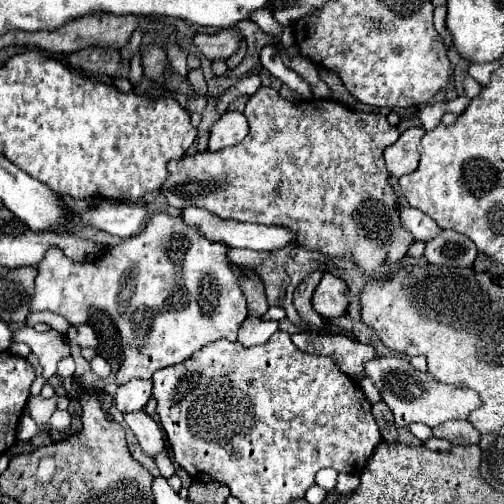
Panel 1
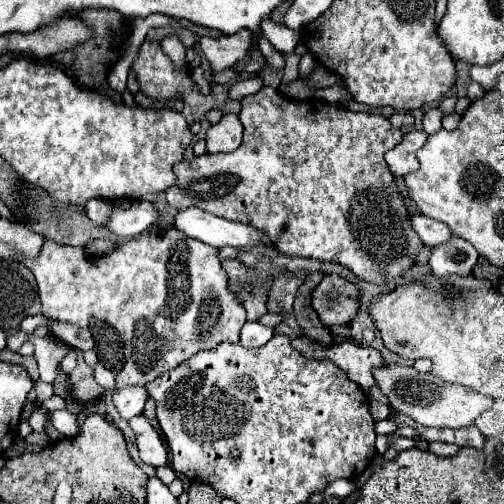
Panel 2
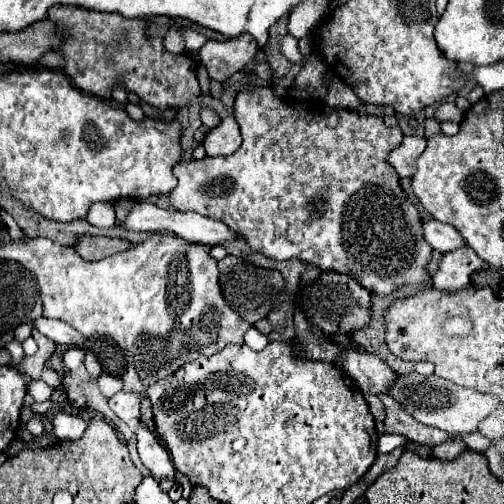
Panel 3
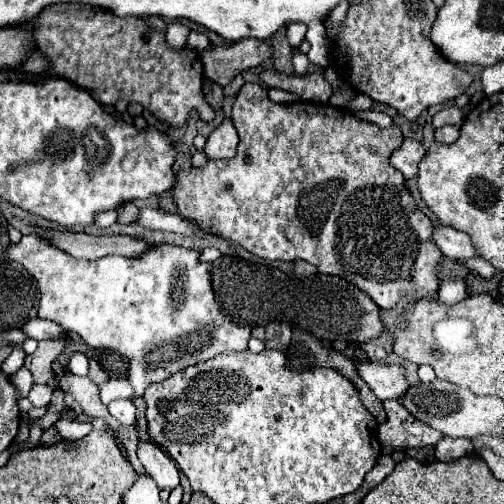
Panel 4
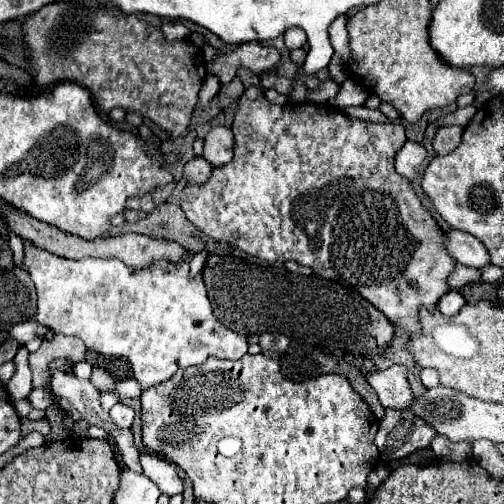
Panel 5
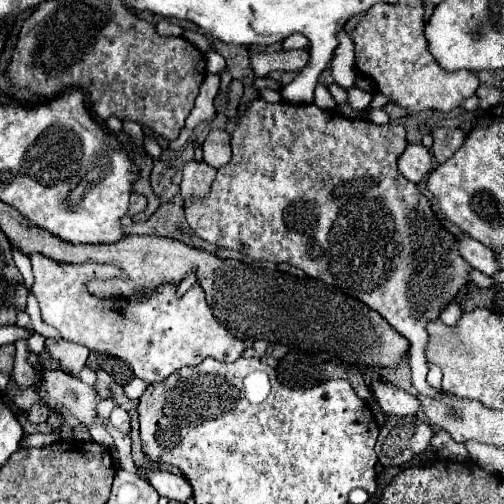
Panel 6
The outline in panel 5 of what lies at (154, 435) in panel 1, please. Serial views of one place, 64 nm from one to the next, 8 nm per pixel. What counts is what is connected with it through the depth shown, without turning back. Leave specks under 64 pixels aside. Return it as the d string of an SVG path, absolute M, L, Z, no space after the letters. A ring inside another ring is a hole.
M142 452L140 464L144 468L144 474L160 488L162 494L176 496L184 492L184 482L176 472L176 466L166 462L164 456L154 452Z

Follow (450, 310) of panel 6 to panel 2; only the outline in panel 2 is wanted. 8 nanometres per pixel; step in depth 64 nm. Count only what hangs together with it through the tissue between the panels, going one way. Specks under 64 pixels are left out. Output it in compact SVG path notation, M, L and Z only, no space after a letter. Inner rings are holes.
M452 238L450 242L432 248L430 270L438 278L448 276L470 276L478 262L478 252L472 244L462 238Z

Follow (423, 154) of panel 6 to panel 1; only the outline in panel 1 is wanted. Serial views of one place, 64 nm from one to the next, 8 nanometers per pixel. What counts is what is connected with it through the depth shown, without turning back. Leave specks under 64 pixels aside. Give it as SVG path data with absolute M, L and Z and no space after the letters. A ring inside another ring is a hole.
M408 128L402 132L396 144L388 146L384 150L384 160L388 166L388 172L396 178L410 174L418 168L418 144L424 138L426 130L424 128Z

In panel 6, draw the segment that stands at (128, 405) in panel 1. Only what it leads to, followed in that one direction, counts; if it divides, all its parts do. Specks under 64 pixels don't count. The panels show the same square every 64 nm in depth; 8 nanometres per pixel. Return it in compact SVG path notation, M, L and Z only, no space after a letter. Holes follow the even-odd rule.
M116 406L116 408L112 410L110 424L112 424L114 428L118 428L120 432L128 434L128 432L130 432L130 416L128 416L128 412L126 412L124 408L118 408L118 406Z

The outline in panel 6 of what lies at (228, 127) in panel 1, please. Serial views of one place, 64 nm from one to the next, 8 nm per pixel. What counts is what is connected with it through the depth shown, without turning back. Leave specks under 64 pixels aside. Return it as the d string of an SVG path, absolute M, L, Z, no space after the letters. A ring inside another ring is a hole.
M210 130L202 148L204 148L204 162L214 166L214 168L224 166L232 158L232 154L230 154L230 136L224 130Z

